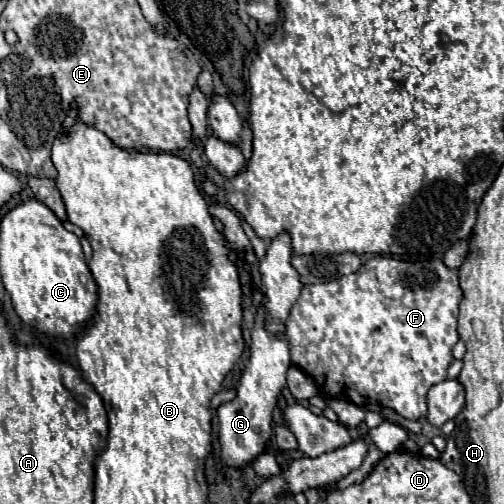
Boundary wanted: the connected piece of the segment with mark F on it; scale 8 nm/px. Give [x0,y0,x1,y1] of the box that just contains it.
[286,256,462,420]

